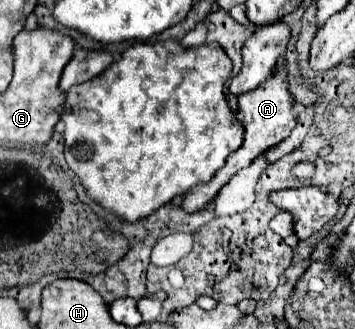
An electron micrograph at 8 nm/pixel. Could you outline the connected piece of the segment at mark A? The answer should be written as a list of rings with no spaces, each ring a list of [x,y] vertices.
[[[280,60],[280,62],[276,64],[274,76],[272,76],[270,80],[266,80],[266,82],[264,82],[262,86],[258,86],[256,90],[252,90],[252,92],[248,92],[248,94],[242,94],[242,96],[238,98],[238,120],[240,120],[240,124],[244,126],[244,144],[240,146],[238,152],[234,152],[234,154],[226,160],[226,166],[220,168],[220,170],[214,174],[214,178],[212,178],[210,182],[194,186],[194,188],[184,196],[184,200],[182,200],[182,210],[188,212],[188,214],[194,214],[194,212],[206,208],[206,206],[216,198],[216,194],[220,192],[220,188],[226,186],[238,170],[250,166],[250,164],[254,162],[254,158],[258,158],[258,156],[264,154],[268,148],[272,148],[272,146],[276,146],[278,142],[282,142],[284,138],[288,138],[290,132],[292,132],[294,126],[296,126],[296,118],[292,116],[290,106],[292,106],[292,96],[290,96],[290,92],[288,92],[288,80],[286,80],[286,70],[284,70],[284,60]]]

